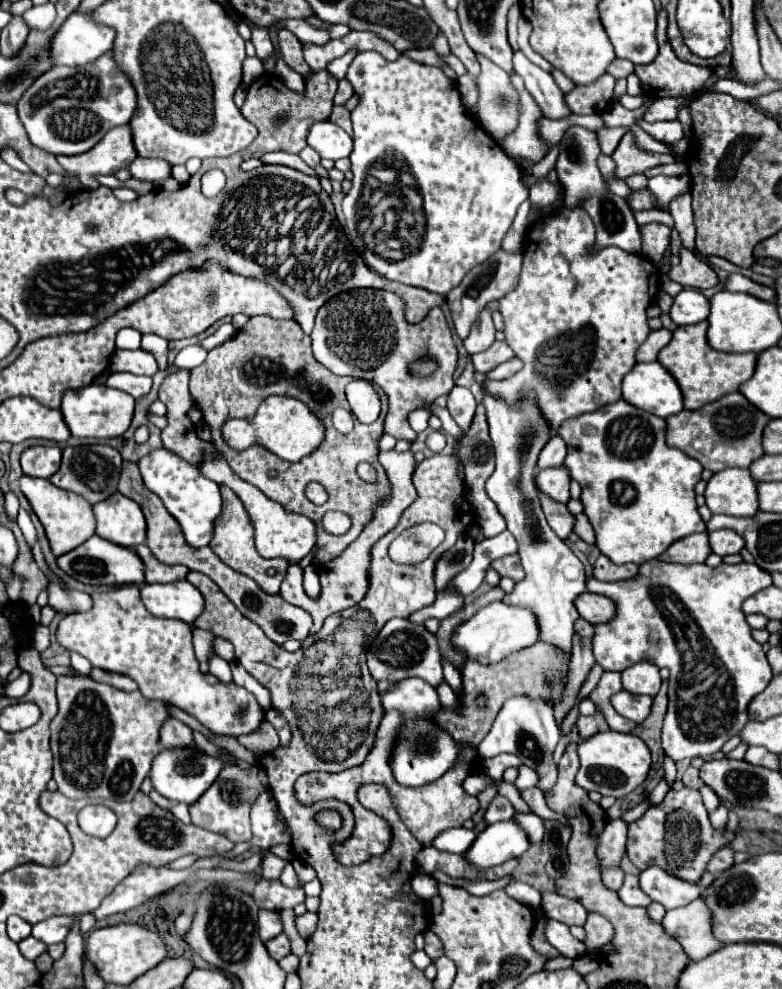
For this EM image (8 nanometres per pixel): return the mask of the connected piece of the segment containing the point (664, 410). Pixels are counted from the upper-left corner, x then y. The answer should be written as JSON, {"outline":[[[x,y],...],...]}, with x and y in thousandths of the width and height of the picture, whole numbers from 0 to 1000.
{"outline":[[[841,365],[813,367],[808,375],[798,379],[795,403],[847,424],[872,416],[870,391]]]}

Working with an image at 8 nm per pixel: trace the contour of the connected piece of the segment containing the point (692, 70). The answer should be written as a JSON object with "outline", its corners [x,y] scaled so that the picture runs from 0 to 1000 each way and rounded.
{"outline":[[[849,9],[841,11],[839,37],[841,37],[844,50],[841,50],[841,58],[836,60],[836,64],[812,67],[811,74],[818,80],[824,96],[831,96],[831,98],[877,98],[877,96],[885,96],[887,92],[893,92],[910,78],[910,70],[893,68],[893,66],[885,66],[885,64],[875,64],[864,58],[864,54],[859,52],[854,37],[852,37],[852,11]]]}

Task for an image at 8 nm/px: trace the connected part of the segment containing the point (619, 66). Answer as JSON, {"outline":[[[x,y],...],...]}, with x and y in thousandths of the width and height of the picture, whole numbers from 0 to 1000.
{"outline":[[[785,60],[785,62],[780,64],[780,68],[777,68],[777,74],[785,76],[788,80],[803,78],[808,72],[811,72],[811,64],[803,62],[803,60]]]}

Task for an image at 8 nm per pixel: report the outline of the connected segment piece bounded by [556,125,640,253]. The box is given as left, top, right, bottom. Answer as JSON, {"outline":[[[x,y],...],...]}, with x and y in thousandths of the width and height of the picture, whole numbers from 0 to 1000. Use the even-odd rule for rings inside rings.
{"outline":[[[729,128],[719,143],[716,143],[716,157],[711,163],[711,177],[714,183],[721,187],[721,195],[724,195],[724,205],[729,209],[734,207],[744,207],[744,211],[749,211],[749,215],[757,219],[760,228],[762,228],[762,242],[765,248],[788,248],[798,254],[806,256],[818,256],[818,236],[816,236],[816,225],[808,219],[808,213],[803,209],[803,205],[785,197],[783,193],[777,193],[777,183],[772,181],[772,177],[767,175],[762,161],[767,157],[767,149],[765,149],[765,141],[762,134],[752,132],[747,128]]]}

